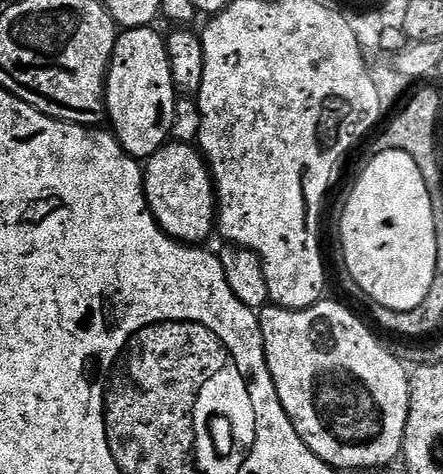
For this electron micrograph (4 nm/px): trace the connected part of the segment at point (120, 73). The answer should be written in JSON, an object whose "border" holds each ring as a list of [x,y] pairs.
{"border":[[[152,27],[126,29],[117,36],[116,46],[108,64],[108,82],[104,85],[104,104],[107,120],[109,122],[112,120],[111,132],[116,134],[124,150],[141,163],[147,162],[158,150],[169,144],[178,100],[172,82],[165,38],[159,37],[154,30]]]}

